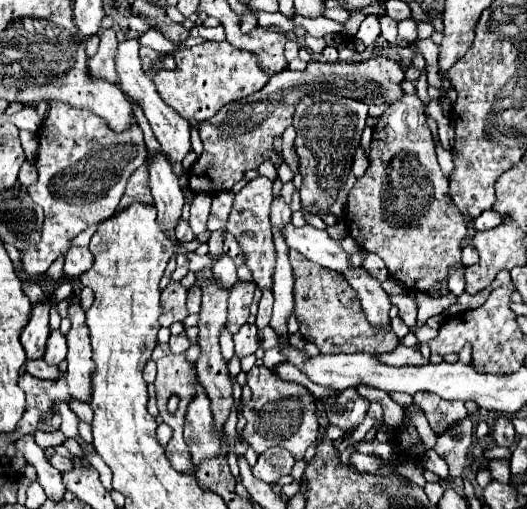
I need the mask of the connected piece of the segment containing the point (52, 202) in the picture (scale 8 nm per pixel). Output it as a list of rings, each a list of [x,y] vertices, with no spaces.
[[[51,101],[49,113],[37,131],[37,139],[39,151],[35,167],[39,179],[29,185],[27,193],[43,207],[45,221],[41,227],[41,241],[21,251],[21,271],[29,277],[43,275],[57,257],[69,251],[71,241],[89,225],[115,215],[127,179],[143,165],[143,159],[147,159],[147,147],[135,111],[131,113],[131,127],[123,133],[115,133],[107,127],[107,121],[93,111],[81,111],[67,103]]]

